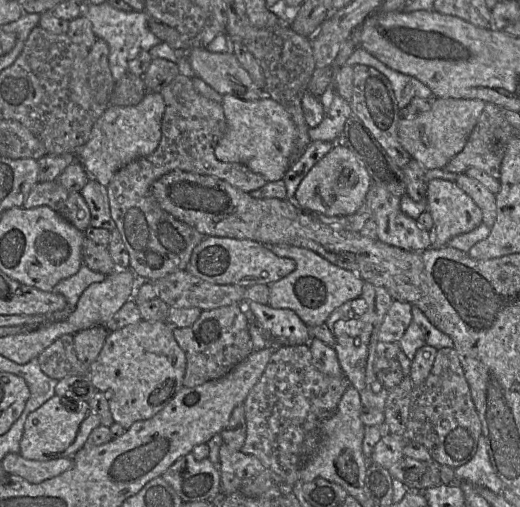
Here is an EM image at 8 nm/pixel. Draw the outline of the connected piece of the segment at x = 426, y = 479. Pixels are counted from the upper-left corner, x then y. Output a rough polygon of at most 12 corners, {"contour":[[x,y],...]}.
{"contour":[[404,456],[388,470],[409,490],[442,483],[434,460]]}

